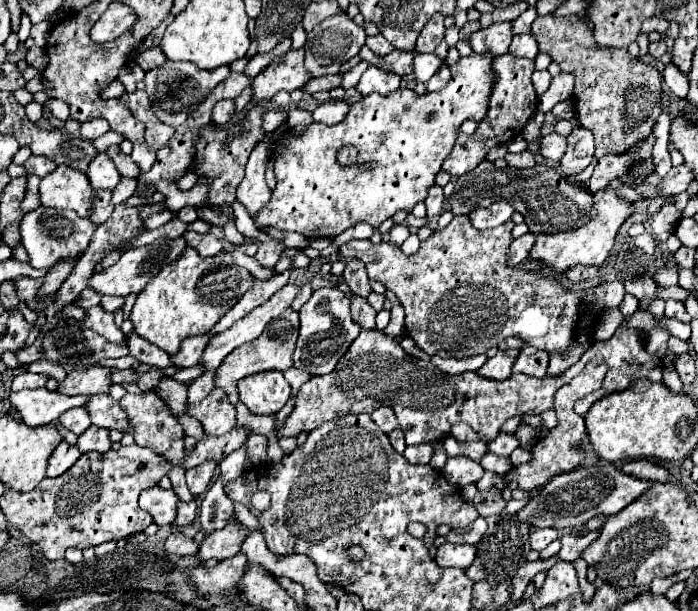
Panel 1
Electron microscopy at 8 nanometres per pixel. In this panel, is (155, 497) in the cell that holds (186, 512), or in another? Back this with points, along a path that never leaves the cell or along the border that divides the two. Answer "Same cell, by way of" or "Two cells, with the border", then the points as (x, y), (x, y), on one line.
Two cells, with the border (173, 526), (177, 516), (177, 505), (181, 499)

